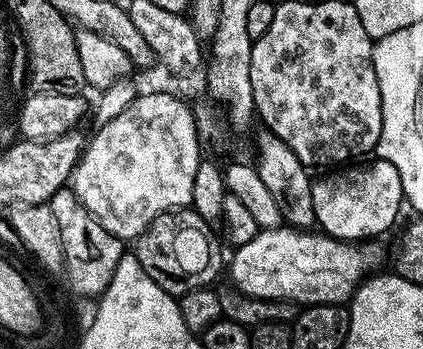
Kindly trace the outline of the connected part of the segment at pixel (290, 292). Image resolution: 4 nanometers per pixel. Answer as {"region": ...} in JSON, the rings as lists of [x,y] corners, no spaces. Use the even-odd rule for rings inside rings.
{"region":[[[292,226],[262,228],[251,242],[236,245],[233,261],[228,261],[227,276],[233,279],[232,287],[238,292],[260,300],[287,300],[290,304],[345,304],[352,301],[353,293],[361,285],[361,268],[369,264],[369,256],[361,252],[362,245],[351,240],[336,240],[320,230],[302,230]]]}

